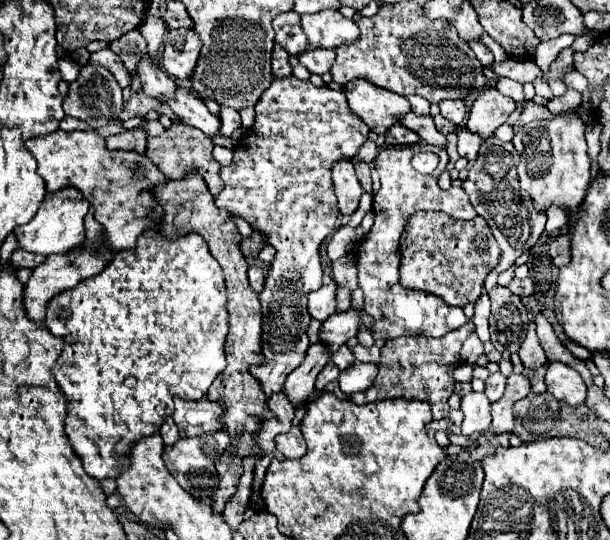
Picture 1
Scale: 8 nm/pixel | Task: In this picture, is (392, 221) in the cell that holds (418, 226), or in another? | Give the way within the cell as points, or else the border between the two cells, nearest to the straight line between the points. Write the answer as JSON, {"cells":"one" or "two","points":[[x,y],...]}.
{"cells":"two","points":[[400,263],[400,239],[406,225],[409,225],[409,218],[413,214],[416,214],[418,211],[443,211],[449,213],[457,220]]}

